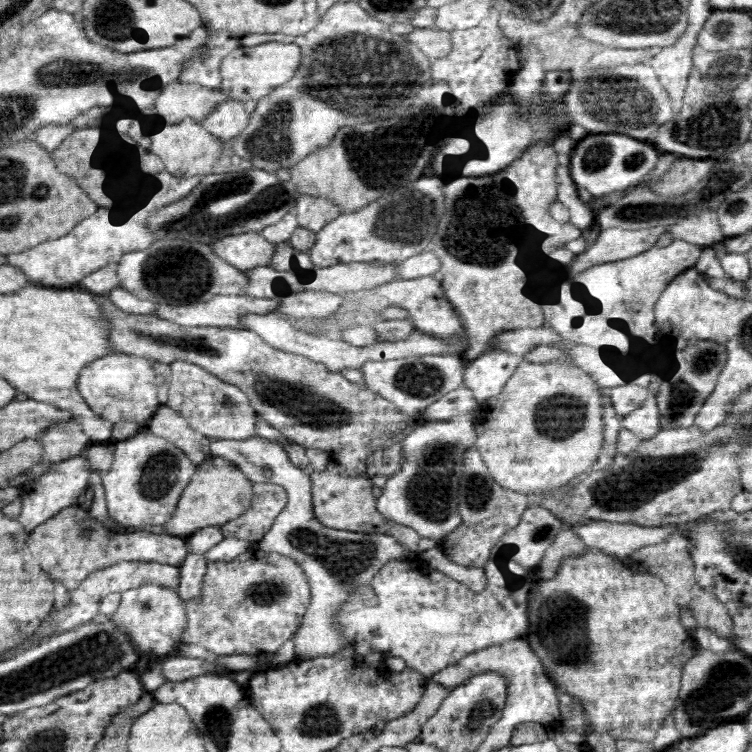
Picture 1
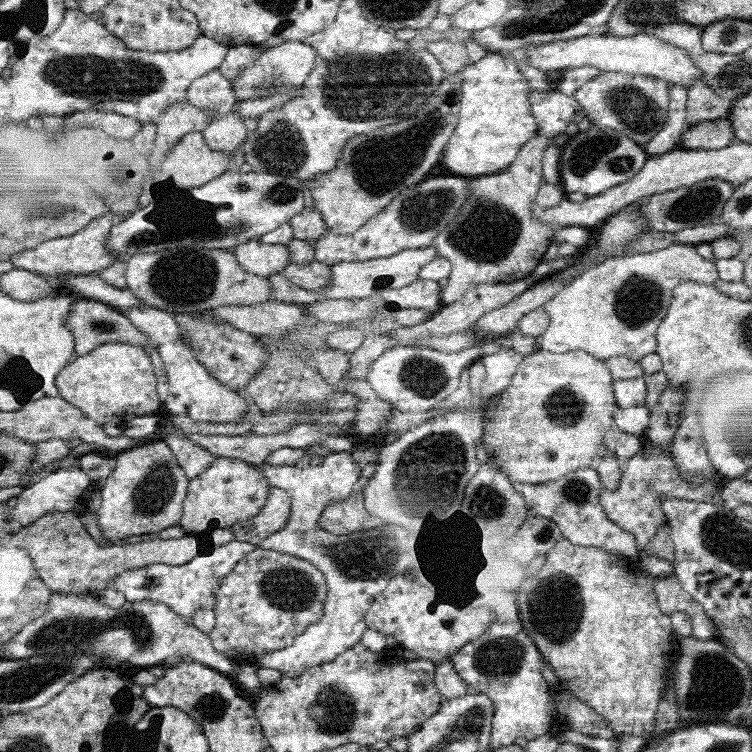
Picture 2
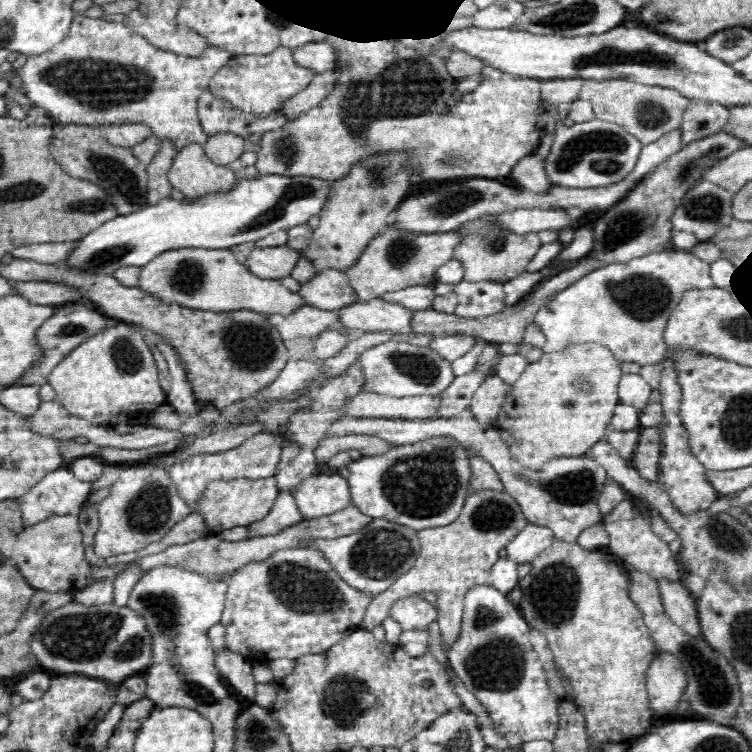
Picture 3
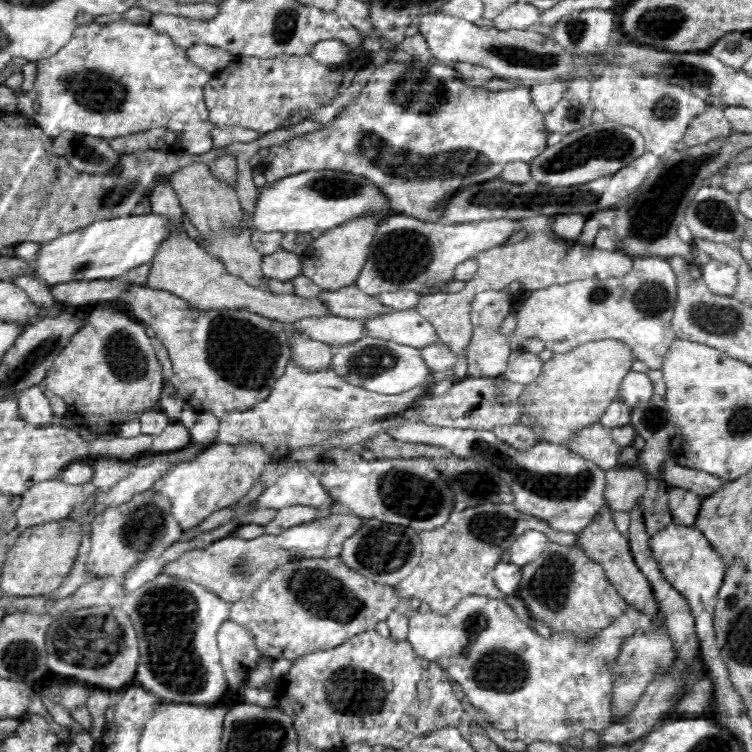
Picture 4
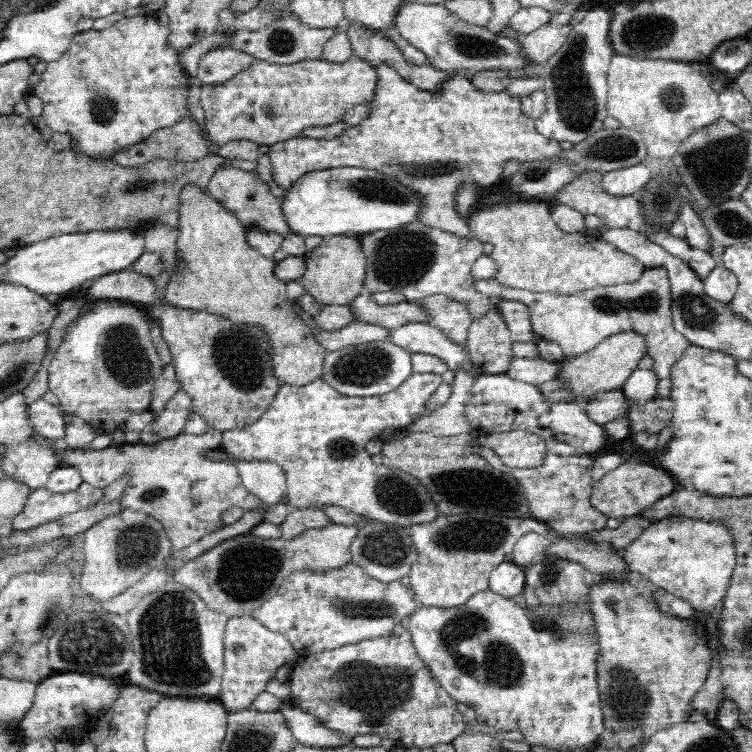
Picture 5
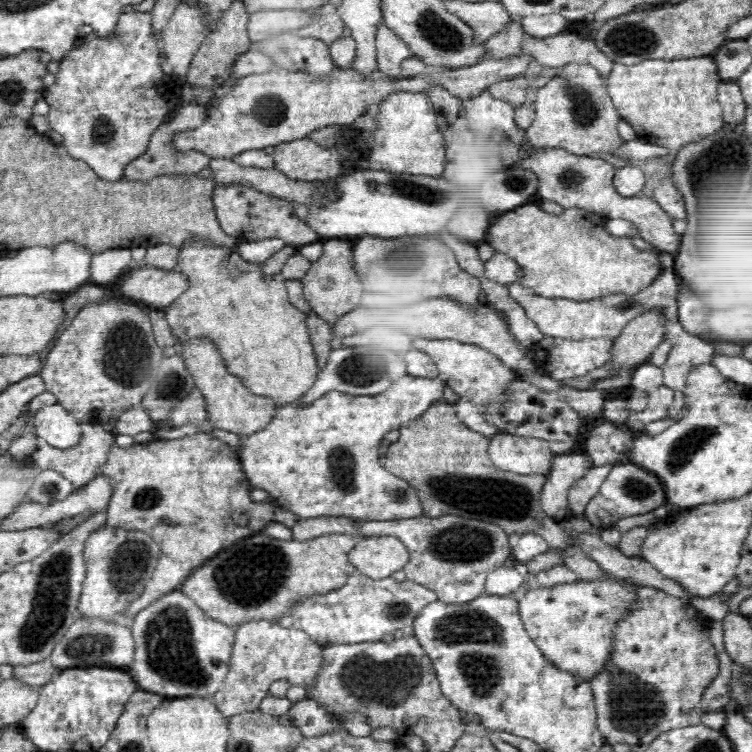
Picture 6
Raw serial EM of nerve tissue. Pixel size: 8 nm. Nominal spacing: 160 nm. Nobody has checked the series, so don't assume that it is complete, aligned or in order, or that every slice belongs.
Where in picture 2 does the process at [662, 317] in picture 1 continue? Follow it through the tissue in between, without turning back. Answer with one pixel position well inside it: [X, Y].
[705, 334]

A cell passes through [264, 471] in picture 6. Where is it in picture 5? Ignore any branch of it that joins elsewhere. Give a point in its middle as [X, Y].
[320, 437]

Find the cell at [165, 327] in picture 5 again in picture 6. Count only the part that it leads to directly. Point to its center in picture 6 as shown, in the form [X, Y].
[231, 407]

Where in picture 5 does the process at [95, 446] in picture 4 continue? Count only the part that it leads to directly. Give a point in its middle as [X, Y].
[170, 424]

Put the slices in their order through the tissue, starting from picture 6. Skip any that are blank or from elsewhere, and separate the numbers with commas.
6, 5, 4, 3, 2, 1

